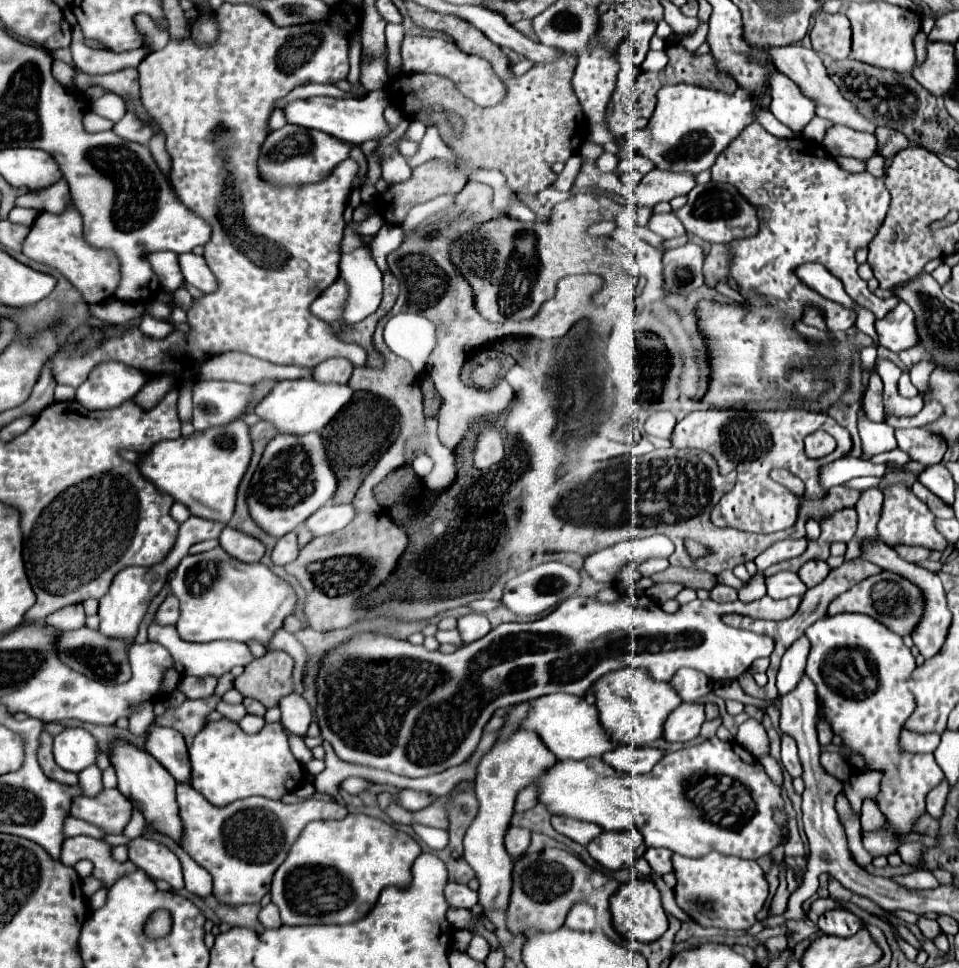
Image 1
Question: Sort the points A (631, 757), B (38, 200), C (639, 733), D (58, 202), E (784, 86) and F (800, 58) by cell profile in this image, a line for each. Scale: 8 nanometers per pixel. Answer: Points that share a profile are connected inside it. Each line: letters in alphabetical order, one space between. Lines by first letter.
A
B D
C
E
F

